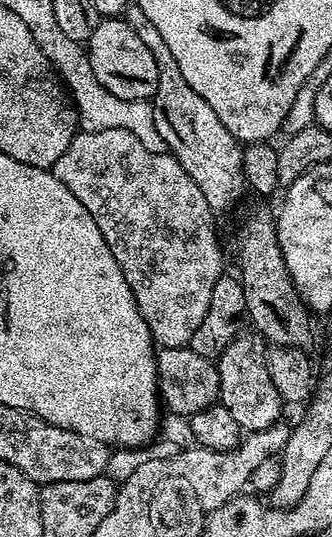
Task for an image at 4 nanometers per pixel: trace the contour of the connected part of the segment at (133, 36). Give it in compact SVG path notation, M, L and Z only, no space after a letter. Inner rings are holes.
M108 16L100 21L86 43L86 53L98 84L102 84L102 88L106 88L122 101L151 100L156 94L160 73L154 60L154 52L146 48L138 32L134 32L134 28L130 28L123 17Z

